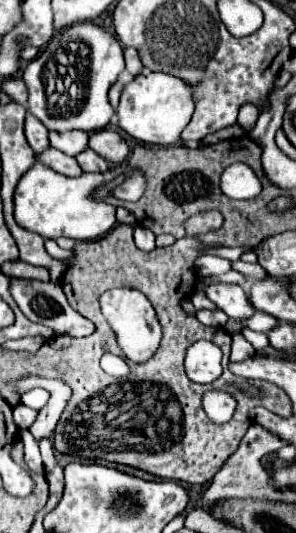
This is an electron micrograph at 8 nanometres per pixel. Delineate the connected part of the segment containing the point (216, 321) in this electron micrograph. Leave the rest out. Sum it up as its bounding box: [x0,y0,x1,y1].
[196,309,230,327]

